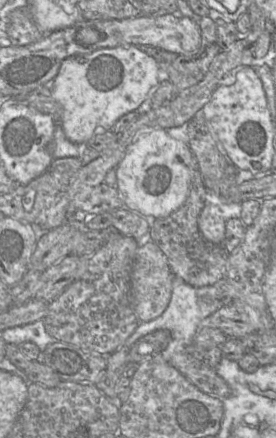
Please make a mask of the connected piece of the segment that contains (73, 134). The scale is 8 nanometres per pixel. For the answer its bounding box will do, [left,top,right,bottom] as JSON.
[49,45,162,144]

